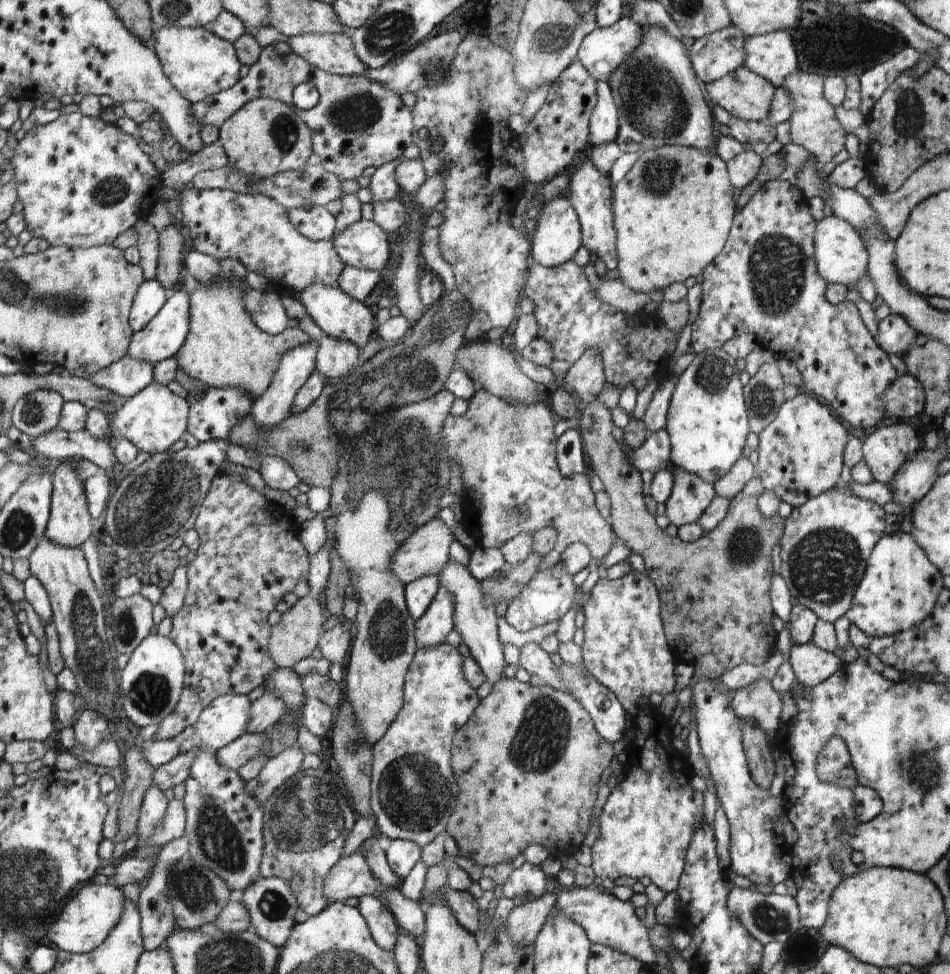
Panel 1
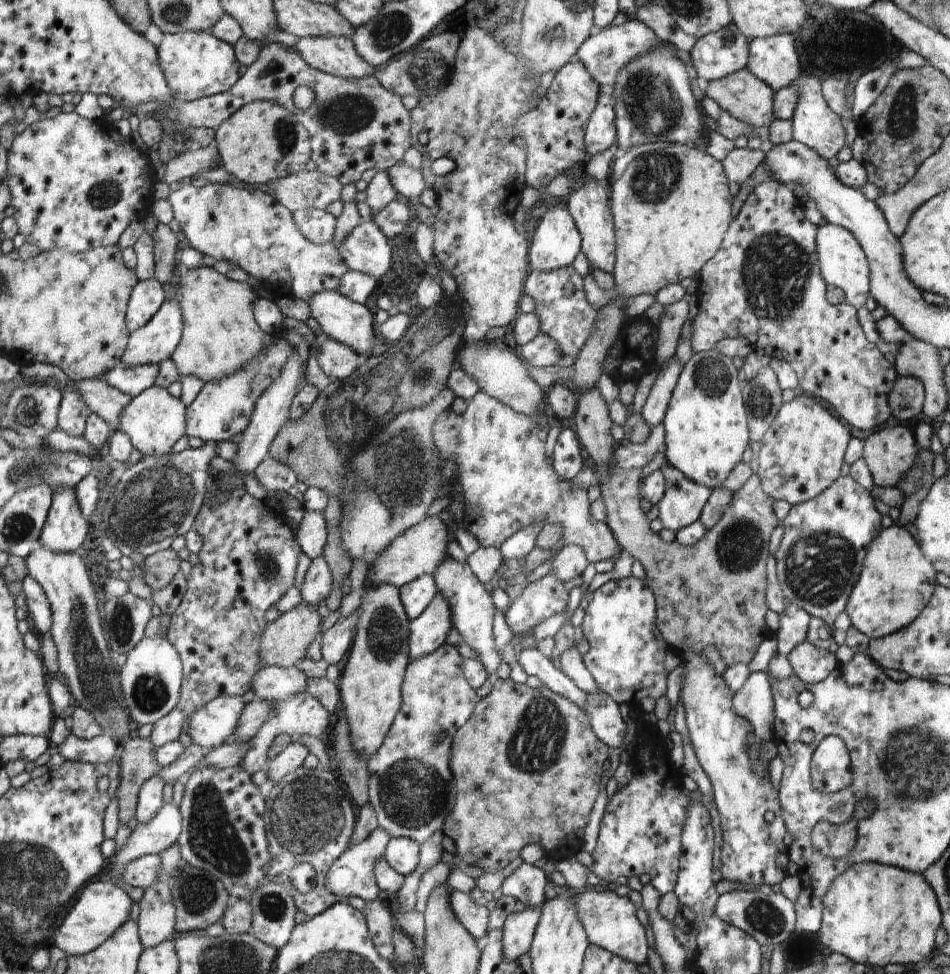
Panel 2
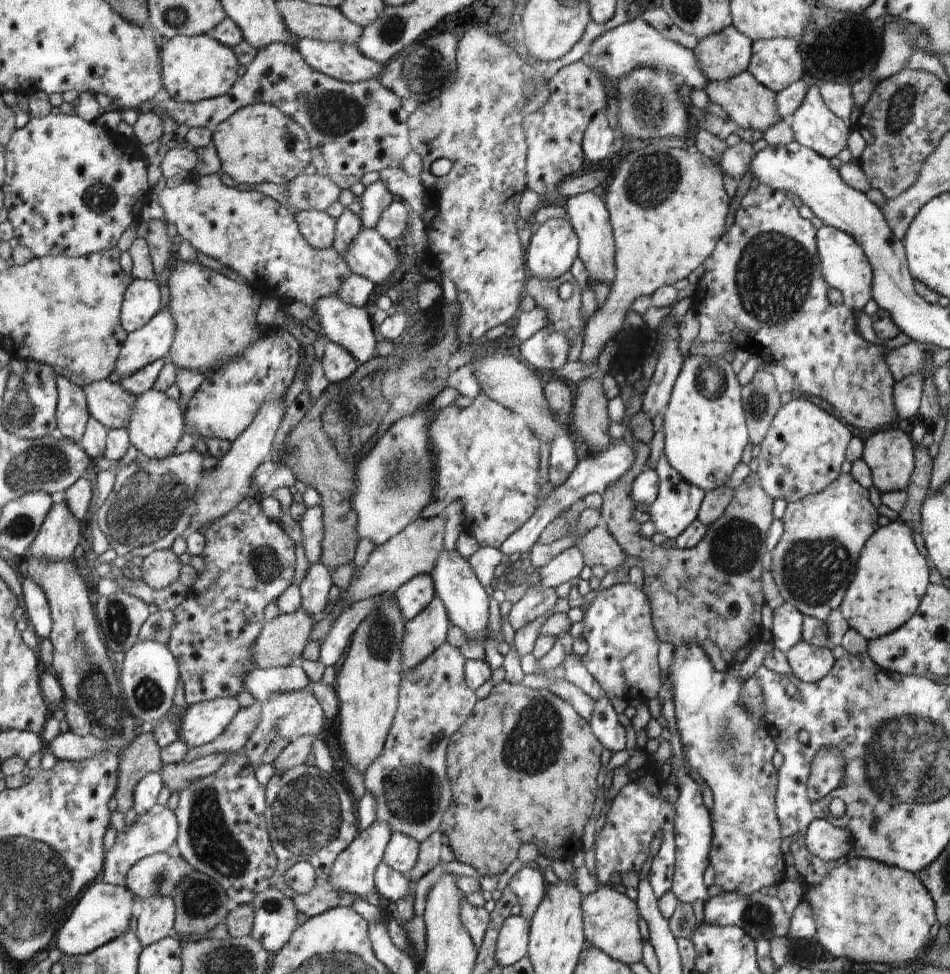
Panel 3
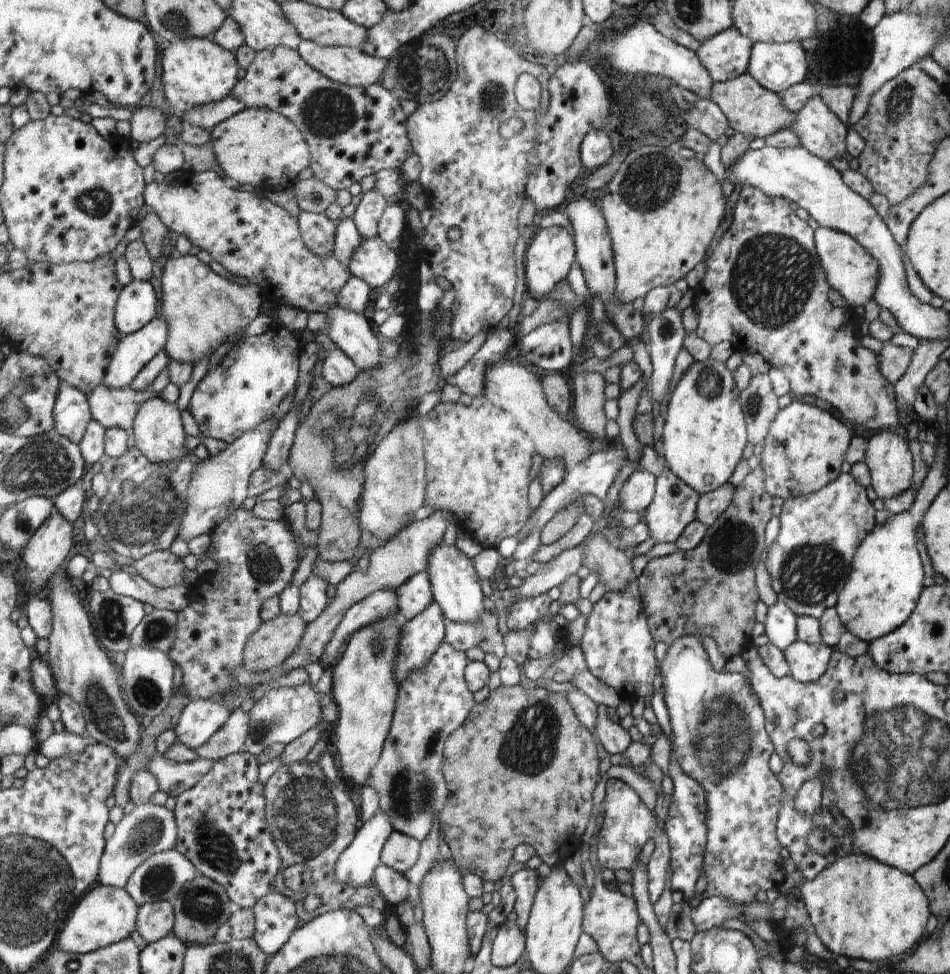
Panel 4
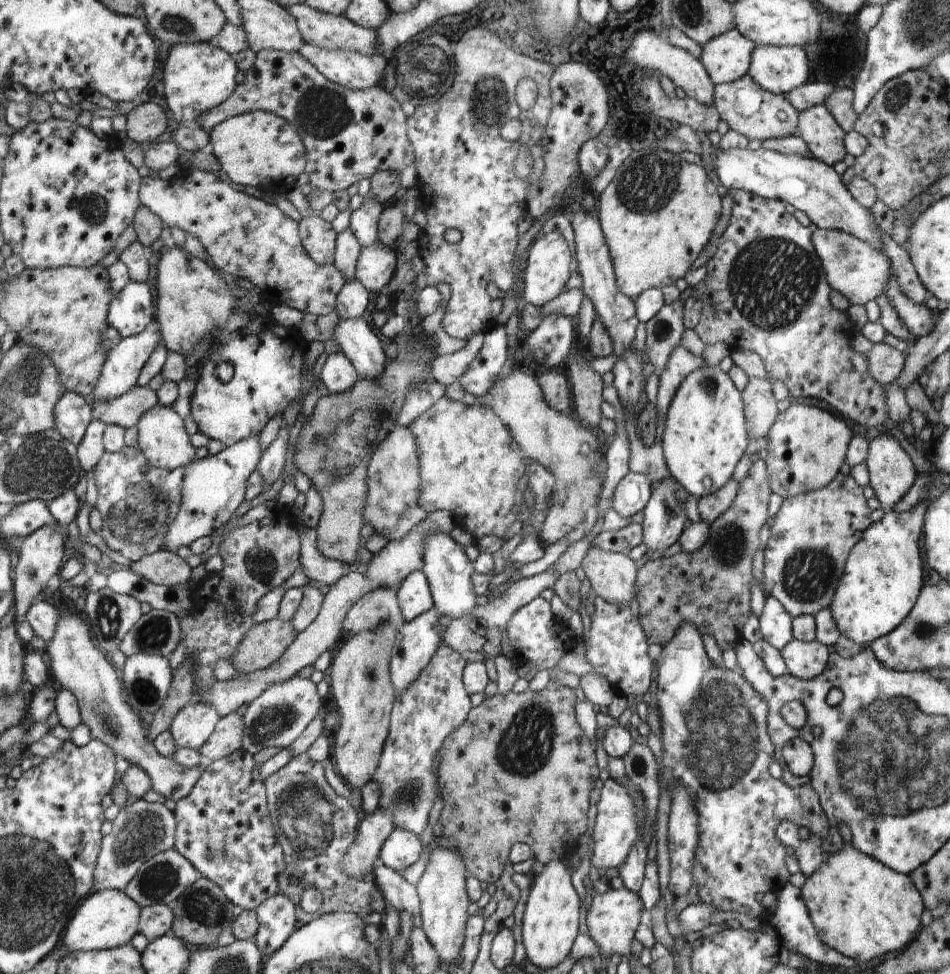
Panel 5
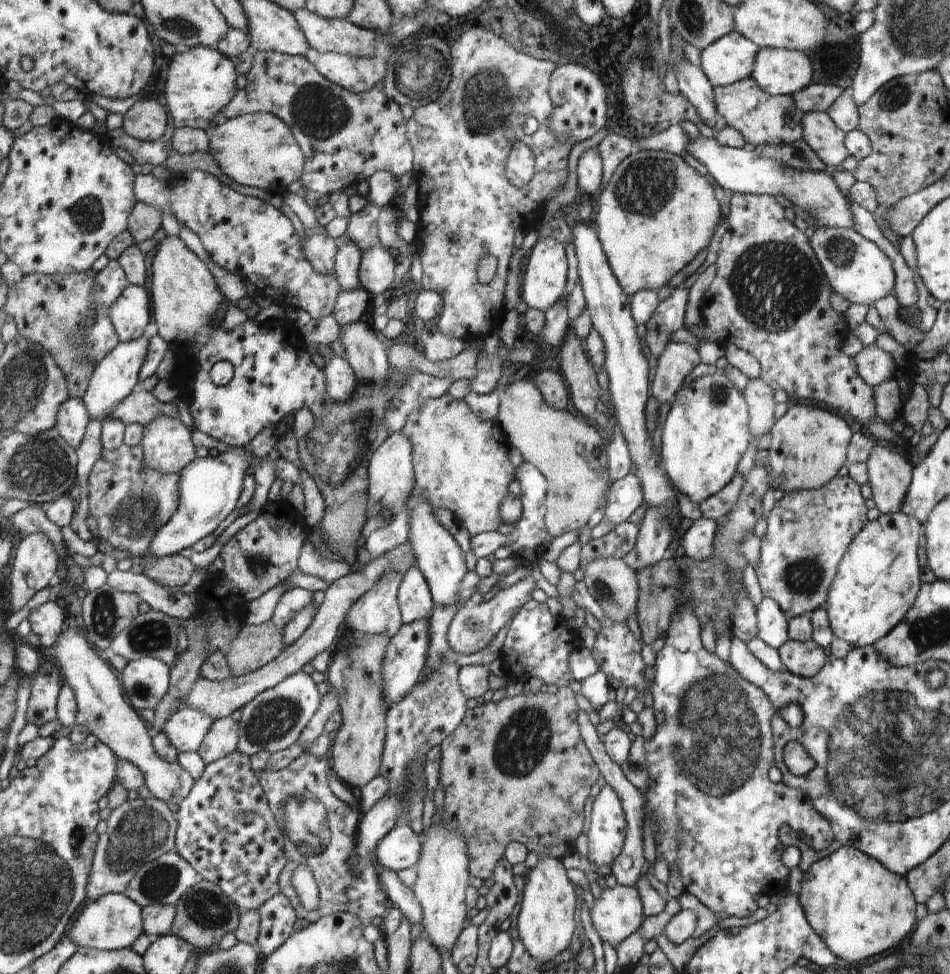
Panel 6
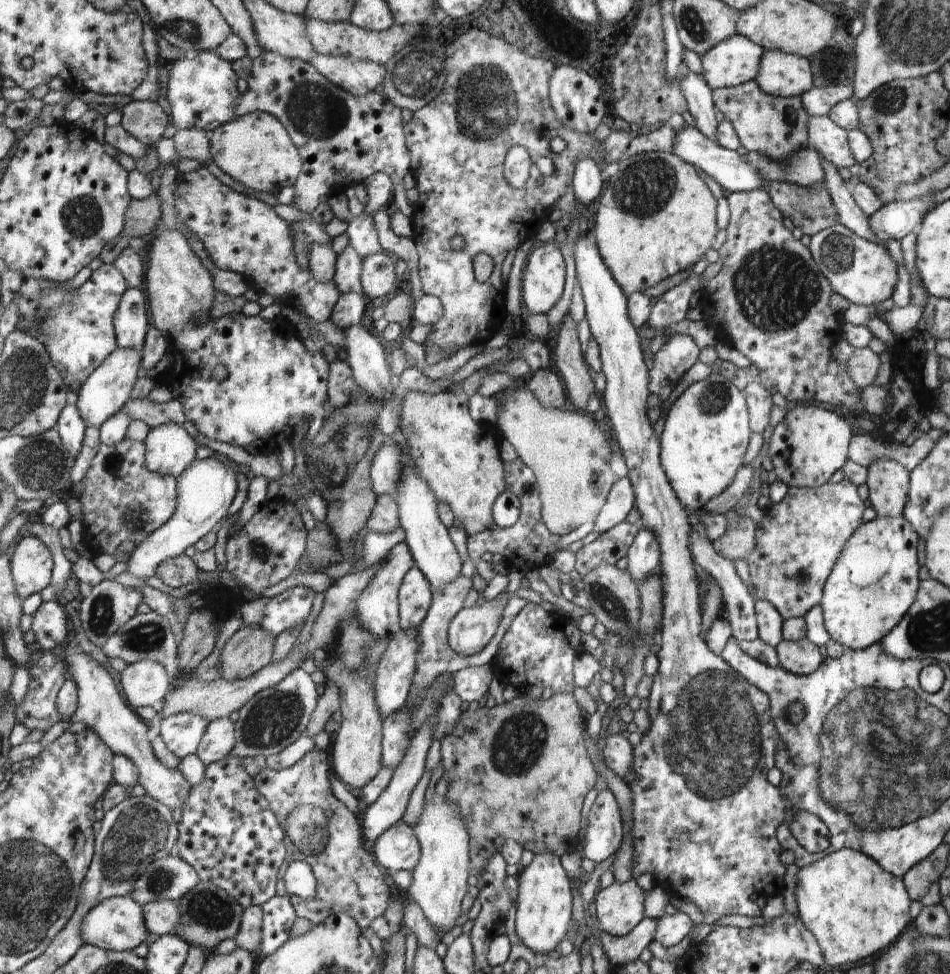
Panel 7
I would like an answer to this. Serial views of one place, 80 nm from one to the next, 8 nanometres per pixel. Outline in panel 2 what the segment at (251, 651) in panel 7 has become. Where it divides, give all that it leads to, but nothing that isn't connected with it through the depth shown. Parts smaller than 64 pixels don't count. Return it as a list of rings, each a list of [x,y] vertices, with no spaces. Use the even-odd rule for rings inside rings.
[[[302,600],[296,608],[280,614],[278,620],[268,623],[261,650],[265,665],[290,668],[296,666],[300,660],[311,654],[312,648],[315,648],[313,641],[320,637],[321,627],[324,622],[317,609],[316,606]]]

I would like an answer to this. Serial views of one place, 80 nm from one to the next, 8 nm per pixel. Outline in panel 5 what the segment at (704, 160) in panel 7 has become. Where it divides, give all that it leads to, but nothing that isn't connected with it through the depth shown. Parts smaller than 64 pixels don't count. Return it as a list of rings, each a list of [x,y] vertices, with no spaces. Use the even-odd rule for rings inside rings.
[[[714,147],[714,172],[726,189],[744,189],[765,199],[783,200],[785,204],[792,204],[795,210],[802,210],[818,229],[846,231],[883,252],[879,237],[882,230],[877,226],[876,218],[850,194],[832,165],[810,157],[783,155],[764,147],[759,150]]]

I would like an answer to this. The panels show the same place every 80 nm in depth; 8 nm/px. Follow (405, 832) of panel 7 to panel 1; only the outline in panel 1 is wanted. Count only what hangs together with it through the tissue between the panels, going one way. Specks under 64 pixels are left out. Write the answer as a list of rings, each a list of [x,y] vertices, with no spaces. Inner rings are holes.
[[[392,839],[386,842],[385,856],[390,866],[390,870],[403,881],[410,870],[414,868],[414,864],[420,860],[421,848],[418,847],[414,842]]]

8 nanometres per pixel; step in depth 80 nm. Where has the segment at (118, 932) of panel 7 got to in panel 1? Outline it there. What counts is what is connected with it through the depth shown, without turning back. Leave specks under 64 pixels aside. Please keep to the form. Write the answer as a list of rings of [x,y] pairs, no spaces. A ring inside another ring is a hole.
[[[86,884],[78,890],[78,894],[74,894],[74,898],[70,898],[70,902],[64,904],[62,911],[57,914],[53,920],[52,926],[46,928],[46,937],[54,944],[56,950],[62,950],[70,953],[92,952],[101,946],[106,938],[112,933],[117,923],[121,921],[122,910],[124,907],[124,894],[108,884]]]

